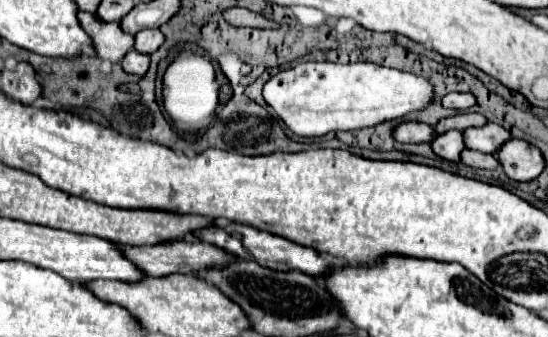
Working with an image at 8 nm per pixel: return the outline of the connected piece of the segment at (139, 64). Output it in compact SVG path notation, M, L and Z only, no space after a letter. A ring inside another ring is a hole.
M130 49L130 53L126 53L126 57L122 59L122 67L126 73L132 73L132 75L146 75L148 67L150 67L150 55L144 55L144 53L138 53L136 49Z

